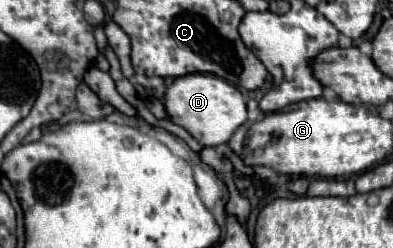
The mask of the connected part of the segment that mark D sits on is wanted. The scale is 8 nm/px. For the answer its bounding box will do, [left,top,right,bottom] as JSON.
[165,74,247,146]

